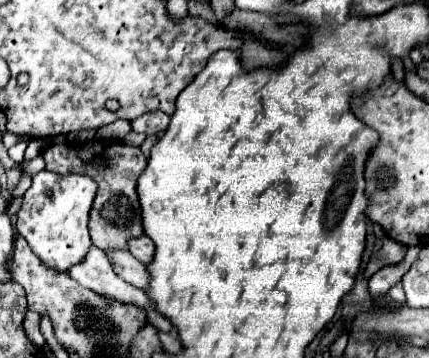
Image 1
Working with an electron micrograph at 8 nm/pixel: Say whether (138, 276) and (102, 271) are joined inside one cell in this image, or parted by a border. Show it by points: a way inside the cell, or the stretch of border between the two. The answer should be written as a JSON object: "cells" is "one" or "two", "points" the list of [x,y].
{"cells":"two","points":[[106,251],[115,272],[123,280],[126,280],[133,286],[146,290]]}

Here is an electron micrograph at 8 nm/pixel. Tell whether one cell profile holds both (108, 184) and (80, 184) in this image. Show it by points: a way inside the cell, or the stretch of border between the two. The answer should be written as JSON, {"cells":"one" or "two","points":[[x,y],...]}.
{"cells":"two","points":[[45,169],[56,173],[86,174],[97,182],[96,198],[91,208],[88,223],[92,245]]}

